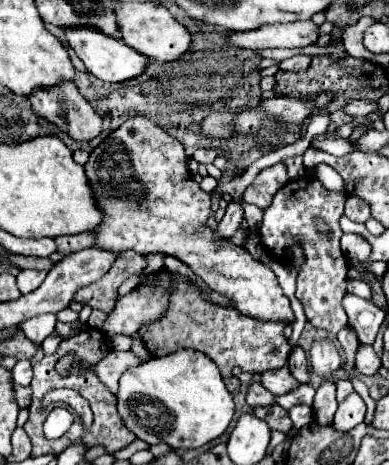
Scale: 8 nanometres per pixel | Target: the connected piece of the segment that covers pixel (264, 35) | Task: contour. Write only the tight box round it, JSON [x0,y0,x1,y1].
[229,21,321,49]

